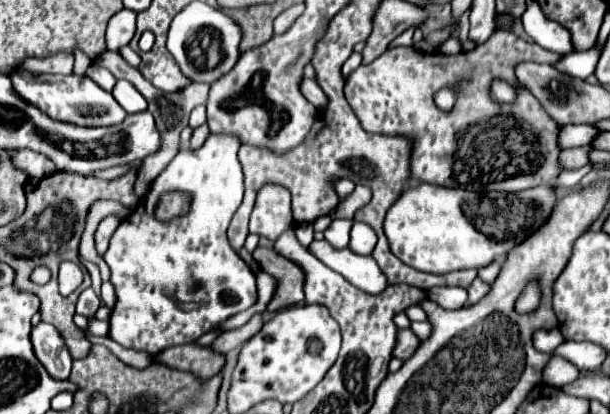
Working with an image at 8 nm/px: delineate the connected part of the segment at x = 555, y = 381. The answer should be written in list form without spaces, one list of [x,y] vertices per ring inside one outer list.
[[[552,356],[546,364],[546,368],[542,370],[542,382],[562,388],[564,384],[574,382],[578,378],[578,374],[580,374],[580,370],[572,362],[568,362],[560,356]]]

